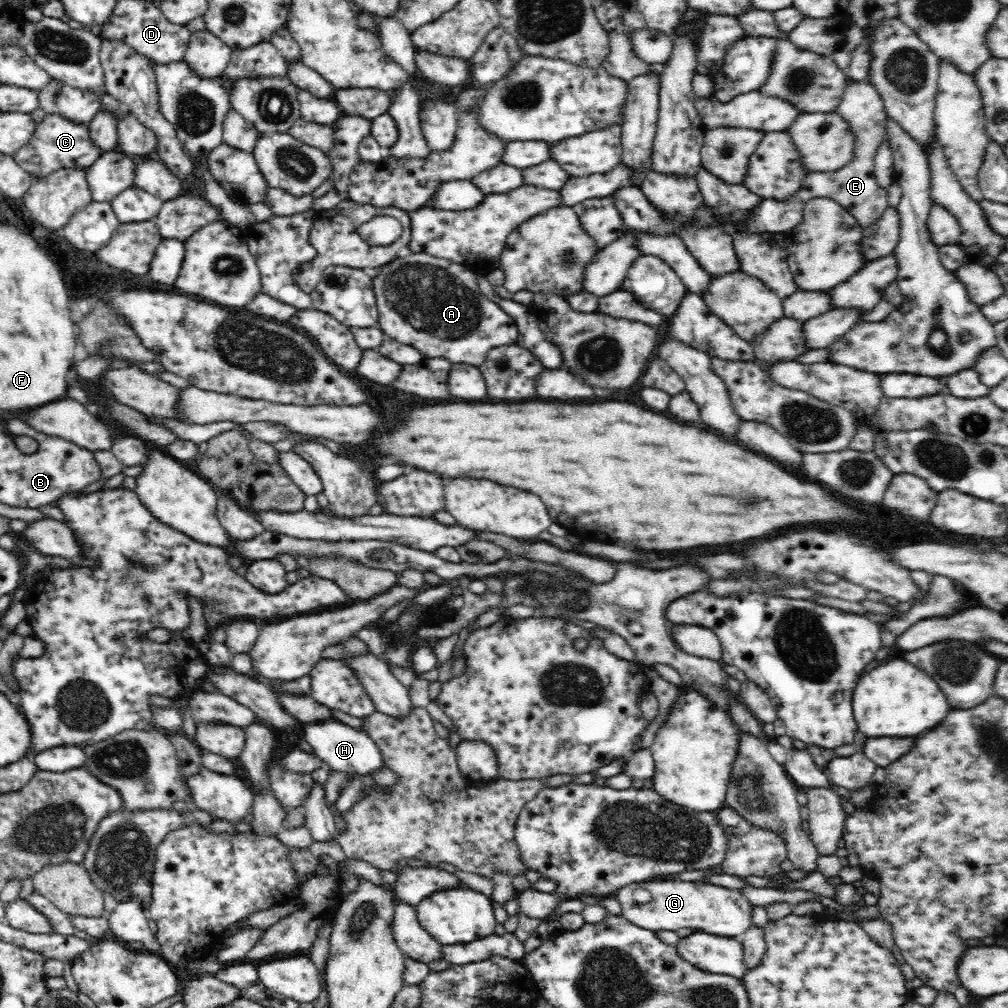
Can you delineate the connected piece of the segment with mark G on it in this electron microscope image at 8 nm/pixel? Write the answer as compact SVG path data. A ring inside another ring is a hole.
M658 878L651 881L630 883L618 889L613 896L621 906L621 912L631 924L650 931L674 931L682 928L694 932L720 935L721 937L740 938L743 932L754 926L751 902L739 891L716 886L706 881L684 882L672 878ZM634 890L648 890L649 902L638 902Z

